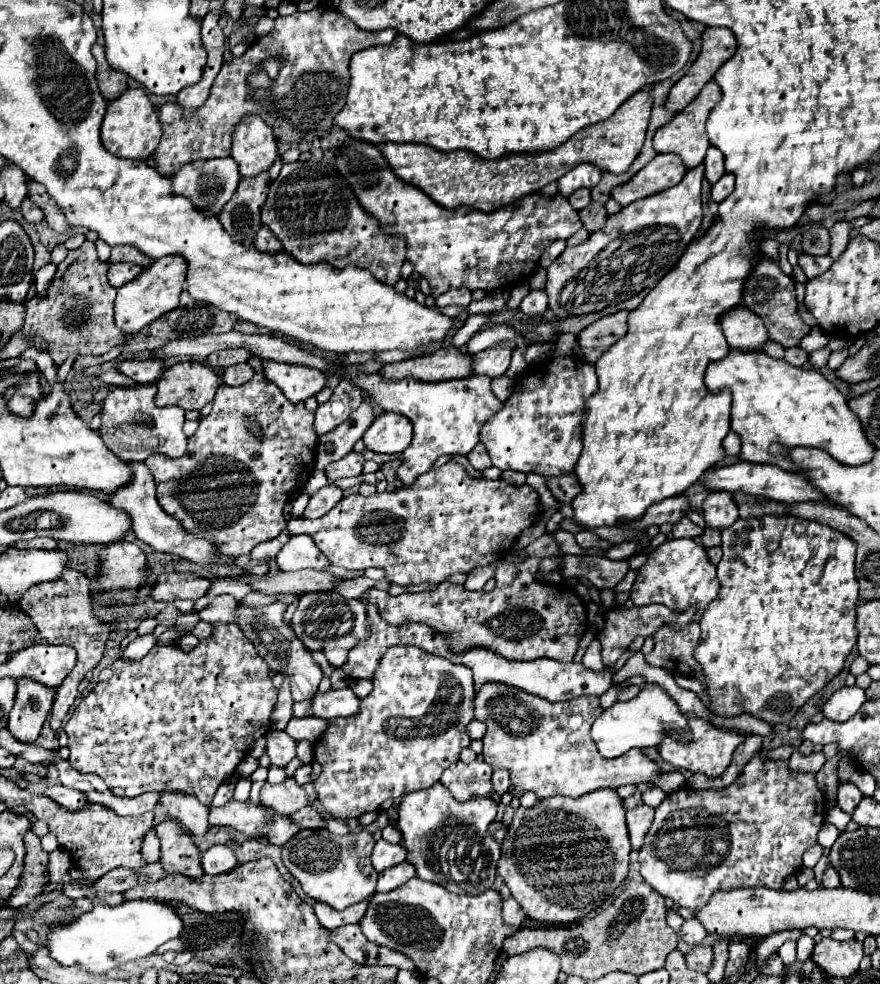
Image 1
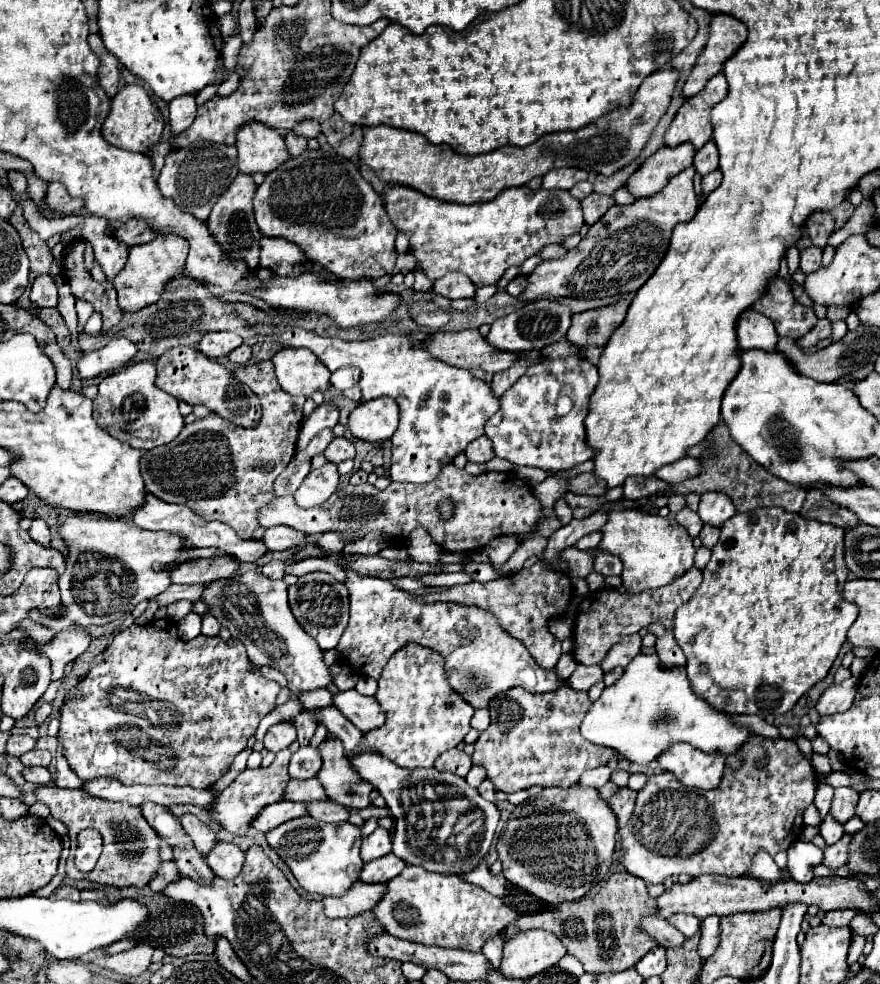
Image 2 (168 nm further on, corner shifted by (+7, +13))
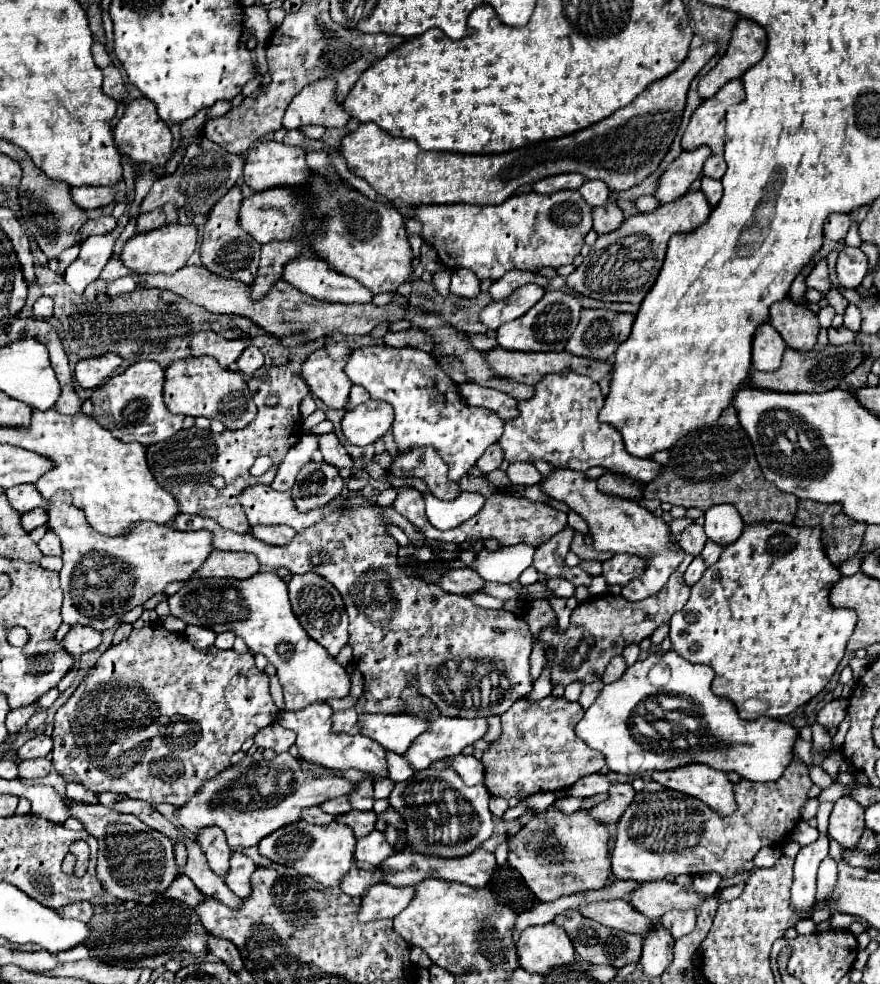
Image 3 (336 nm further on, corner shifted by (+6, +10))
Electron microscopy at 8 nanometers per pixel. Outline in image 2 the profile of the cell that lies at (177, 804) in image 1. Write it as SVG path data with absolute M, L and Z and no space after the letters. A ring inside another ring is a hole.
M184 814L184 816L180 818L180 822L182 822L182 828L186 830L186 834L192 838L196 850L198 850L202 856L206 856L206 854L212 850L212 846L216 846L218 836L210 830L210 826L206 826L204 822L200 822L196 816Z

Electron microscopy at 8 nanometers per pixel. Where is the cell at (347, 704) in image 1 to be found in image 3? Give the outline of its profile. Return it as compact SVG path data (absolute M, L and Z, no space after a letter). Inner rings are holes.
M359 713L359 725L365 737L381 743L387 751L397 755L405 753L411 741L427 729L425 721L419 717L391 713Z

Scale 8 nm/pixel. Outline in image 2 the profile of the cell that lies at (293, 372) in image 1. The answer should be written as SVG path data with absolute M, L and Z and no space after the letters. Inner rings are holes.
M284 348L272 358L276 378L288 394L326 392L330 388L330 370L304 348Z

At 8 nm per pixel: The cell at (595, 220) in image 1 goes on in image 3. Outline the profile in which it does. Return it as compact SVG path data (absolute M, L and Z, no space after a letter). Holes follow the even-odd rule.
M607 201L601 207L593 207L593 231L599 235L615 231L623 219L625 217L623 217L621 209L613 201Z

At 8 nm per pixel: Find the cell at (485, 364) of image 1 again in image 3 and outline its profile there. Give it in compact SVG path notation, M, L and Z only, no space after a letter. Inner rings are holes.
M547 291L539 303L535 303L523 317L511 323L503 323L497 329L497 343L507 351L563 351L573 335L581 313L581 303L573 293Z

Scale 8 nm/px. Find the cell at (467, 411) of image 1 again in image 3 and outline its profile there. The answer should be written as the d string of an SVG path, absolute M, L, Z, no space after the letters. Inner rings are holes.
M383 343L353 349L345 373L355 385L365 387L371 399L393 405L395 421L391 431L399 453L431 445L449 467L449 481L461 479L475 465L477 457L481 457L489 445L497 443L503 433L505 421L491 409L467 405L451 375L431 353L417 347L389 347Z

